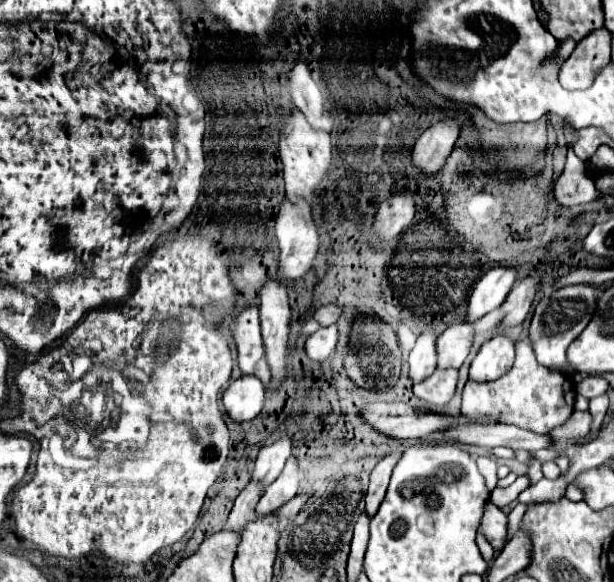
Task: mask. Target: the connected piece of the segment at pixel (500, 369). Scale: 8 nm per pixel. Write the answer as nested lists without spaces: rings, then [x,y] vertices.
[[[496,335],[486,341],[470,365],[470,379],[492,381],[502,377],[514,365],[514,345],[508,335]]]

